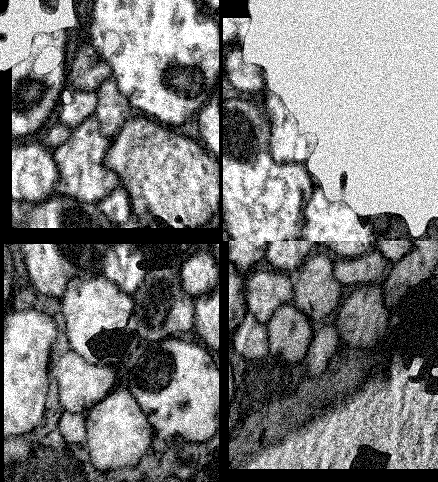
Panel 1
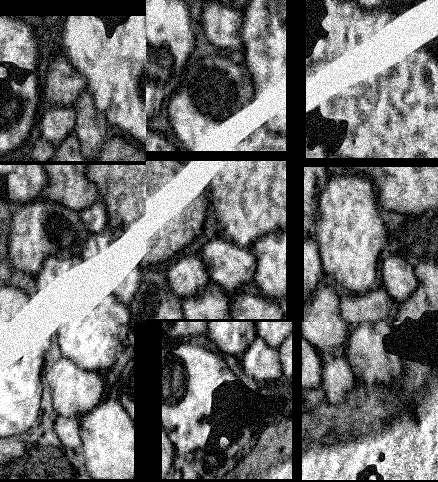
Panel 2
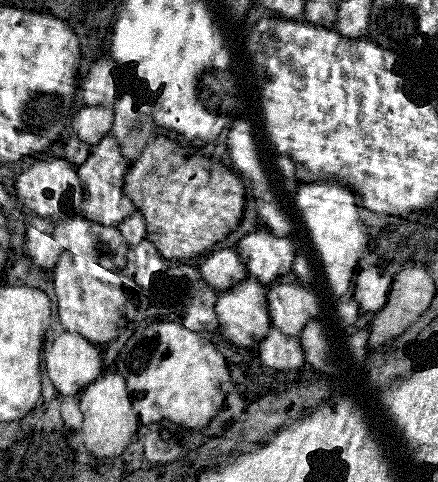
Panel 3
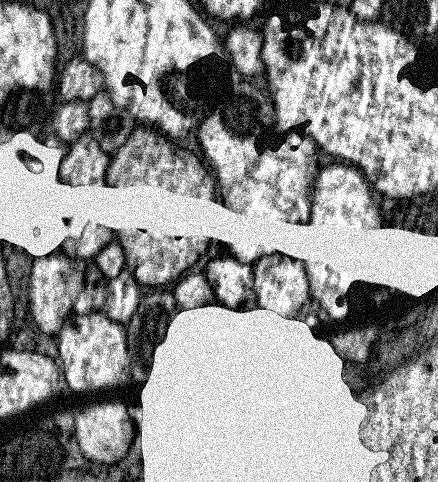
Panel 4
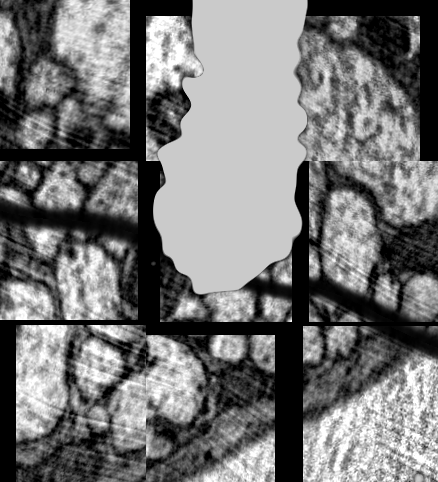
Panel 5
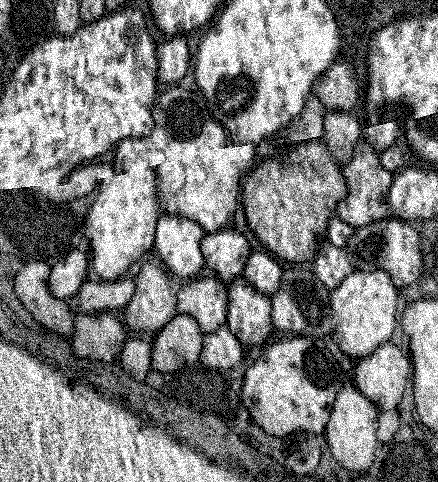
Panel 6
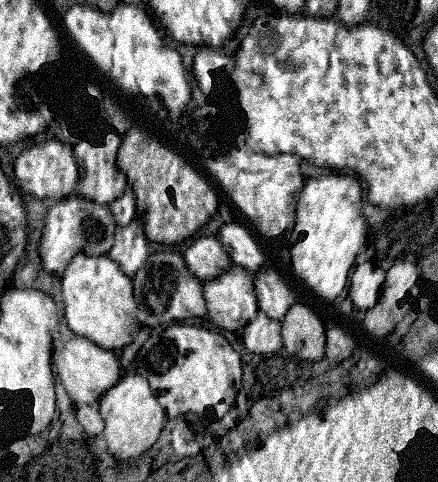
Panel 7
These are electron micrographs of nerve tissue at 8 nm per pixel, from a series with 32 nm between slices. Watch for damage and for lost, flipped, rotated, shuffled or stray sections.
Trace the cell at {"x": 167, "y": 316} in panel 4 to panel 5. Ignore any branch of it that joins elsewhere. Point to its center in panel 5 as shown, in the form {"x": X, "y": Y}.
{"x": 170, "y": 290}

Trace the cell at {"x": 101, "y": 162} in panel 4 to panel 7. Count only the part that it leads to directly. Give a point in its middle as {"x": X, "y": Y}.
{"x": 96, "y": 154}

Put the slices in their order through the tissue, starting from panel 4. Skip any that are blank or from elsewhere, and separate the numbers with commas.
4, 5, 3, 7, 6, 2, 1

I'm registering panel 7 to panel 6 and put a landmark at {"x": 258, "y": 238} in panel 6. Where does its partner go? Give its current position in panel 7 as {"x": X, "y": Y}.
{"x": 206, "y": 224}

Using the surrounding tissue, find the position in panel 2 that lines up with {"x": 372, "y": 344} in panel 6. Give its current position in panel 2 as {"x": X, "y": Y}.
{"x": 81, "y": 359}

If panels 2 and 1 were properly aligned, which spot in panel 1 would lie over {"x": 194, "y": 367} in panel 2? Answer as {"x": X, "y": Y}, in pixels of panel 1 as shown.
{"x": 181, "y": 360}

